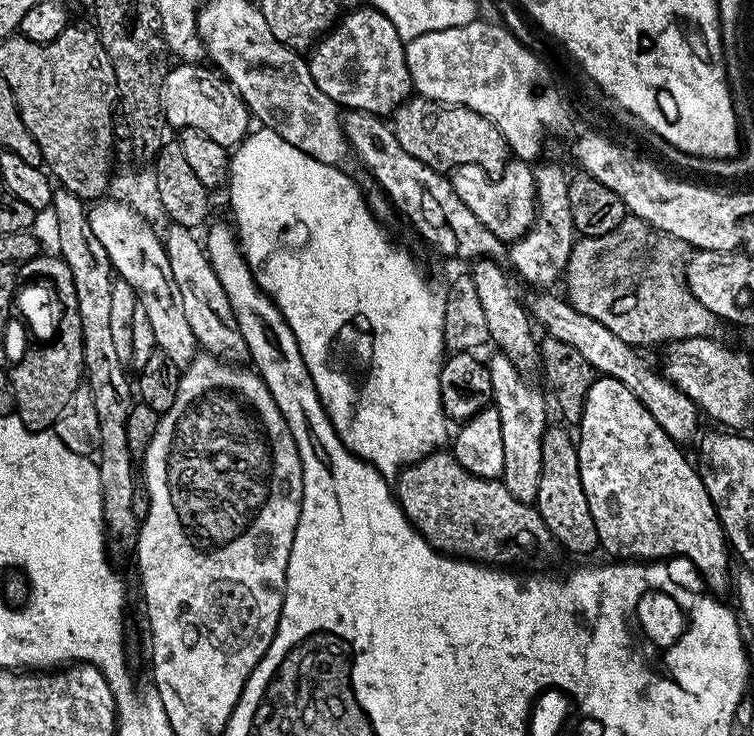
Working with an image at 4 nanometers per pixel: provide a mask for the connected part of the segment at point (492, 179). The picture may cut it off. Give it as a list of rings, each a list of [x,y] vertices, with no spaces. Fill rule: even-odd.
[[[512,158],[493,174],[481,164],[460,164],[451,169],[454,194],[470,206],[474,216],[502,241],[513,242],[531,231],[537,217],[535,174],[529,161]]]

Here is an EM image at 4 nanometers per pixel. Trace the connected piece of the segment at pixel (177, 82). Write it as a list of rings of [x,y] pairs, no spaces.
[[[180,62],[169,67],[164,83],[164,113],[173,129],[195,128],[232,150],[250,131],[250,113],[236,89],[211,67],[199,68],[196,62]]]

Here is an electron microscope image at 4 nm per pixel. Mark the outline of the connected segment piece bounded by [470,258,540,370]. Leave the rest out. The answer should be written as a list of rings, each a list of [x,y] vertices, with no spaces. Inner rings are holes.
[[[480,258],[470,268],[474,290],[478,292],[483,313],[486,314],[486,325],[489,330],[488,339],[493,345],[496,343],[496,348],[507,355],[509,359],[515,361],[521,369],[539,369],[540,345],[538,335],[536,336],[537,329],[534,327],[534,321],[529,309],[525,305],[524,308],[520,305],[520,300],[516,297],[516,292],[512,289],[507,274],[499,268],[500,266],[495,260]]]

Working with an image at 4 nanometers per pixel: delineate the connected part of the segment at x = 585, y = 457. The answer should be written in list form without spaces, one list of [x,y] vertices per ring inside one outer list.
[[[600,376],[593,379],[590,390],[586,394],[586,406],[582,410],[582,418],[578,425],[578,443],[576,445],[576,453],[578,454],[578,462],[580,463],[580,477],[582,478],[582,490],[586,490],[586,502],[590,502],[590,514],[594,514],[594,526],[598,530],[598,538],[600,539],[600,548],[608,551],[609,557],[615,558],[620,562],[664,562],[669,558],[683,558],[692,563],[697,573],[709,584],[707,587],[713,593],[727,593],[730,588],[730,567],[728,568],[728,556],[730,557],[730,545],[724,534],[724,527],[720,525],[720,519],[716,513],[716,507],[712,505],[710,494],[706,494],[706,486],[702,482],[697,465],[692,464],[686,457],[680,453],[681,445],[677,441],[671,440],[666,434],[666,430],[662,430],[662,426],[658,426],[658,422],[654,422],[654,418],[650,414],[650,410],[646,410],[646,406],[642,406],[642,402],[638,402],[638,398],[634,398],[634,394],[630,394],[630,390],[626,390],[626,386],[622,386],[622,382],[618,382],[609,376]]]

